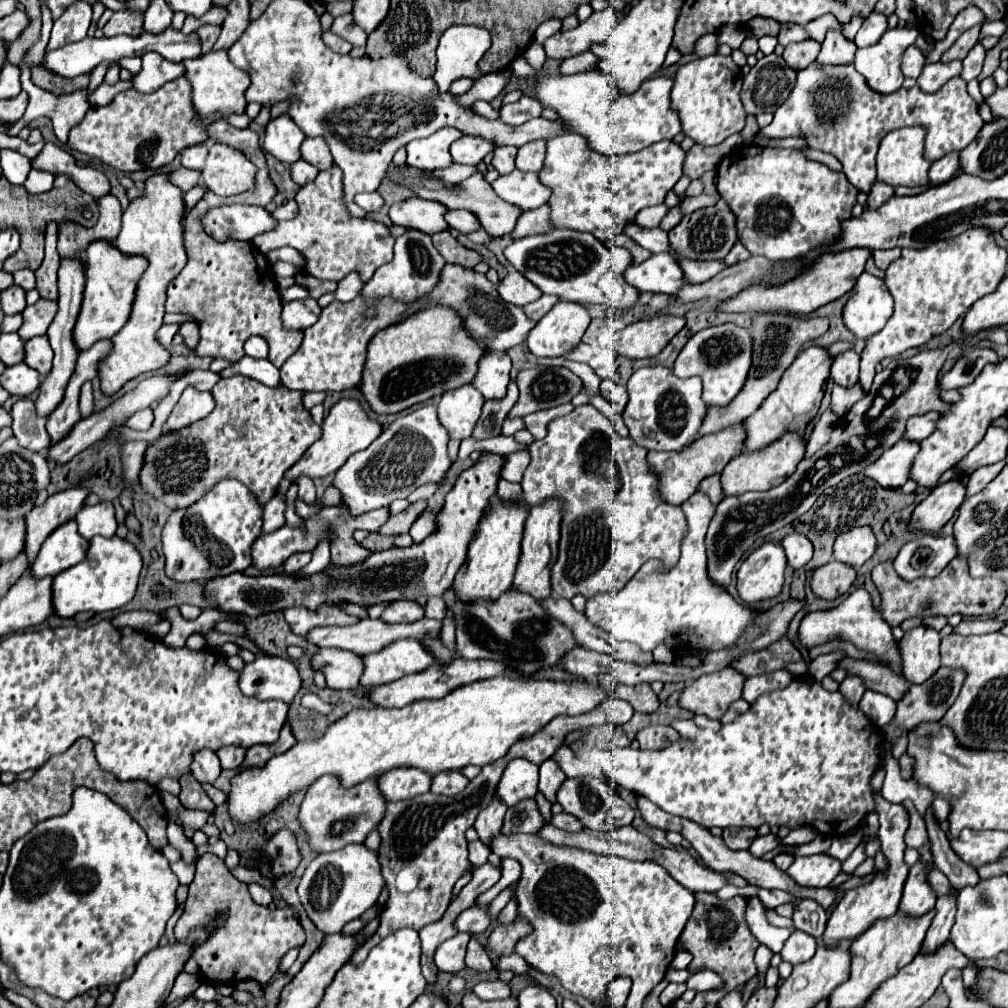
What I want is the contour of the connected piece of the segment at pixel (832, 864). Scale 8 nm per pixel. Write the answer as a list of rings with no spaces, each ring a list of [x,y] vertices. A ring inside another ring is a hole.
[[[816,853],[808,857],[796,857],[794,863],[788,867],[788,875],[806,887],[826,887],[834,881],[840,869],[842,861],[826,853]]]

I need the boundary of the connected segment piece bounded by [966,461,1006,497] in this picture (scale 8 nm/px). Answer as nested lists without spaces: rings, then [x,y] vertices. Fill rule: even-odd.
[[[998,461],[998,463],[994,463],[994,465],[976,469],[976,471],[968,477],[968,481],[966,481],[966,497],[972,497],[974,493],[982,491],[982,489],[1000,473],[1000,469],[1002,469],[1004,465],[1006,465],[1004,461]]]

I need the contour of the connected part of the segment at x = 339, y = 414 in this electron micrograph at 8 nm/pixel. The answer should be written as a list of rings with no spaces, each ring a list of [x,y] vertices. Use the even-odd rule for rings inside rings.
[[[342,399],[330,409],[326,423],[322,423],[322,437],[318,441],[314,441],[304,451],[304,455],[284,473],[284,479],[288,479],[290,483],[298,483],[300,477],[310,477],[310,479],[326,477],[326,475],[338,471],[352,453],[366,449],[378,435],[380,435],[380,425],[366,417],[366,413],[358,405],[358,401]]]

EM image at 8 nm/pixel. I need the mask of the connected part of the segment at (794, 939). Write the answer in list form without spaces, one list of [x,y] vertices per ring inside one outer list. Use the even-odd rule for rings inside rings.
[[[794,929],[792,935],[788,937],[788,941],[784,943],[784,949],[780,951],[782,953],[782,959],[790,961],[792,965],[800,963],[800,961],[806,961],[814,955],[818,947],[818,939],[800,931],[800,929]]]

